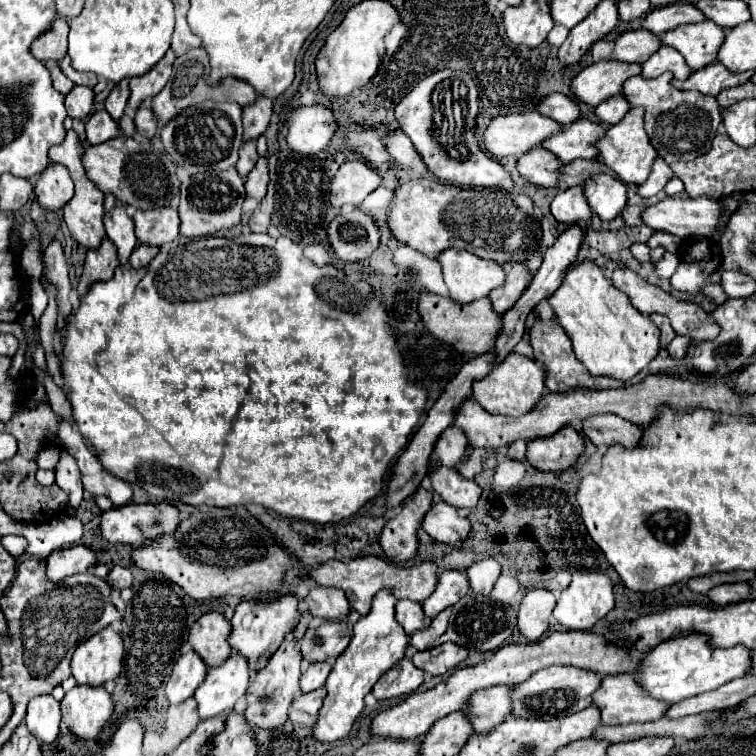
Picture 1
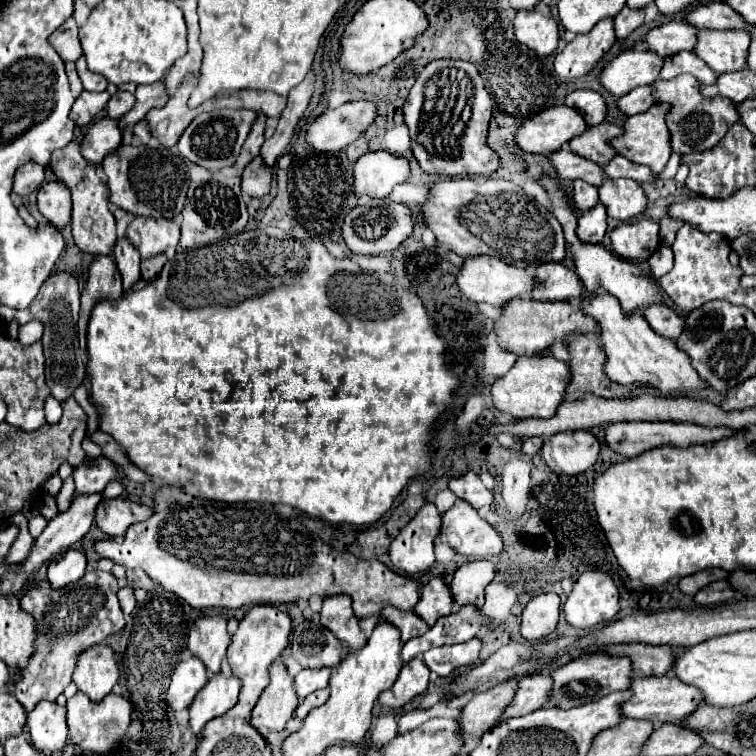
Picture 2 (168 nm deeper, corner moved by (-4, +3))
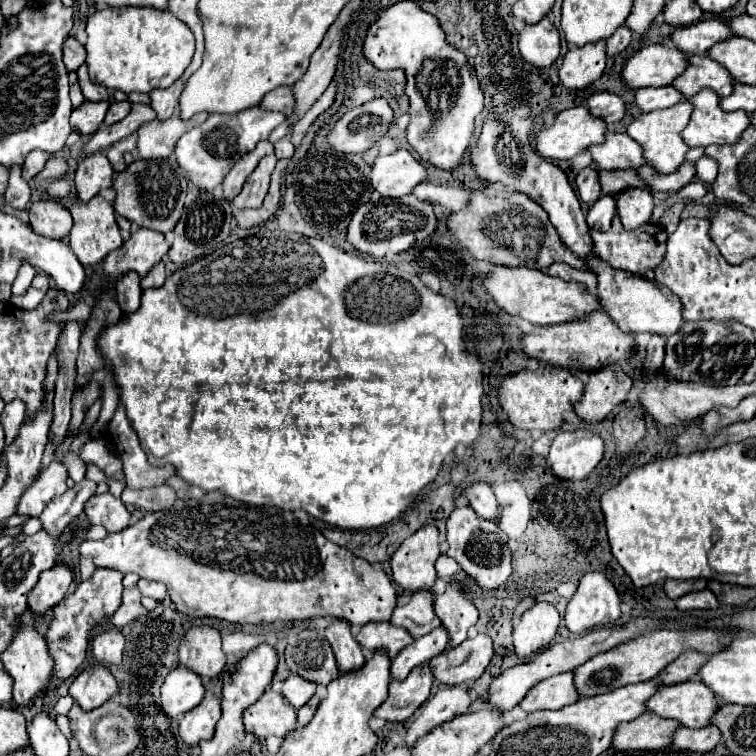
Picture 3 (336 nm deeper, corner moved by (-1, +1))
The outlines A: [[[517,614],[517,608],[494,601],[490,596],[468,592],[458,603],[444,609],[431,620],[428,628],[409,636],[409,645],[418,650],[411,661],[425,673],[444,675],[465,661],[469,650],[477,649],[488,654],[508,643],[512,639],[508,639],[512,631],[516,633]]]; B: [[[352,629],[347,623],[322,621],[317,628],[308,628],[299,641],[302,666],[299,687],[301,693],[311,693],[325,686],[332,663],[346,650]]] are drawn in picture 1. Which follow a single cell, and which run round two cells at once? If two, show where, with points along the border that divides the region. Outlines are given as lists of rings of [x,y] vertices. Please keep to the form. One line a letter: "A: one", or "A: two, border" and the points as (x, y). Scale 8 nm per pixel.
A: two, border (469, 649), (456, 642), (447, 641), (418, 651)
B: two, border (304, 663), (316, 661), (329, 661), (331, 663)

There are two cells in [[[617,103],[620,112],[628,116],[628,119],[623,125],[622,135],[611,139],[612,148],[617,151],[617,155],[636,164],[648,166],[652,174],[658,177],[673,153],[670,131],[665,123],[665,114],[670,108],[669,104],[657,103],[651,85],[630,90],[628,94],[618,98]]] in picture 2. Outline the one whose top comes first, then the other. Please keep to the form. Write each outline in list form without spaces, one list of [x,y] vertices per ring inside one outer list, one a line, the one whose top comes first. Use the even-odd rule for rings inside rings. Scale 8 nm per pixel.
[[[649,85],[630,90],[628,94],[618,98],[617,103],[620,112],[629,117],[646,112],[650,106],[657,104],[657,101],[653,95],[651,85]]]
[[[657,103],[650,106],[646,112],[629,116],[623,125],[622,135],[615,136],[610,141],[612,148],[617,151],[617,155],[636,164],[648,166],[652,174],[658,177],[673,153],[670,131],[665,123],[665,114],[669,108],[668,103]]]

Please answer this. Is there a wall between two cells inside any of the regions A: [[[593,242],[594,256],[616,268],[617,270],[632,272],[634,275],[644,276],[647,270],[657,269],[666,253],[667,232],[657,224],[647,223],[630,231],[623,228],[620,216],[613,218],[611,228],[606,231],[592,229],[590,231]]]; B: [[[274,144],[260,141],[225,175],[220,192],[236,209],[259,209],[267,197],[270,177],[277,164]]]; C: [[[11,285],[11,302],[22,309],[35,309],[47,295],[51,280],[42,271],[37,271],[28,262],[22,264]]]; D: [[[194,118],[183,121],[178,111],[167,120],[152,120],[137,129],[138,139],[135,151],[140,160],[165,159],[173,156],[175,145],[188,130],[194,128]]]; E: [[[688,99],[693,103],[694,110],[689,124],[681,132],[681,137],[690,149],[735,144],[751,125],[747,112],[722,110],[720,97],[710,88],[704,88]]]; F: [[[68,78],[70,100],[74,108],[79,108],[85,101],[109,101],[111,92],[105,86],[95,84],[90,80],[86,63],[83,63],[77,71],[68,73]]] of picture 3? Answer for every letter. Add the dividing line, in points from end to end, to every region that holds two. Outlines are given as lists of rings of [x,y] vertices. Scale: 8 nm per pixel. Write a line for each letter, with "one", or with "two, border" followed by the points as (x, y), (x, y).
A: one
B: two, border (273, 155), (265, 155), (258, 162), (244, 181), (240, 191), (232, 200)
C: two, border (38, 271), (23, 293), (11, 295)
D: one
E: one
F: two, border (76, 71), (81, 93), (85, 100)

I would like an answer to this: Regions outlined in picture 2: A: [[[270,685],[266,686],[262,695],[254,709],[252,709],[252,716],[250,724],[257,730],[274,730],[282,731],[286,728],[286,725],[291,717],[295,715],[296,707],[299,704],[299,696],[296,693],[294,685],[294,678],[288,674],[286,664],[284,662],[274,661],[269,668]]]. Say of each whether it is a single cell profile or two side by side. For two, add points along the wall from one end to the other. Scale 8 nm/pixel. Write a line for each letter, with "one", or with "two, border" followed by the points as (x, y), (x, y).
A: one

